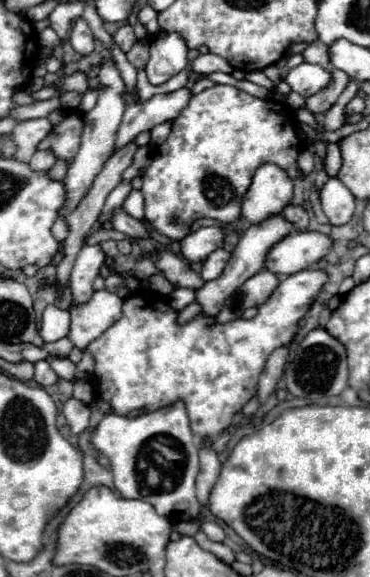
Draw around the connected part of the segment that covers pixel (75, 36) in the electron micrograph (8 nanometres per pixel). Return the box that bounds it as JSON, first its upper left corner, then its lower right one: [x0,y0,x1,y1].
[69,18,95,54]

